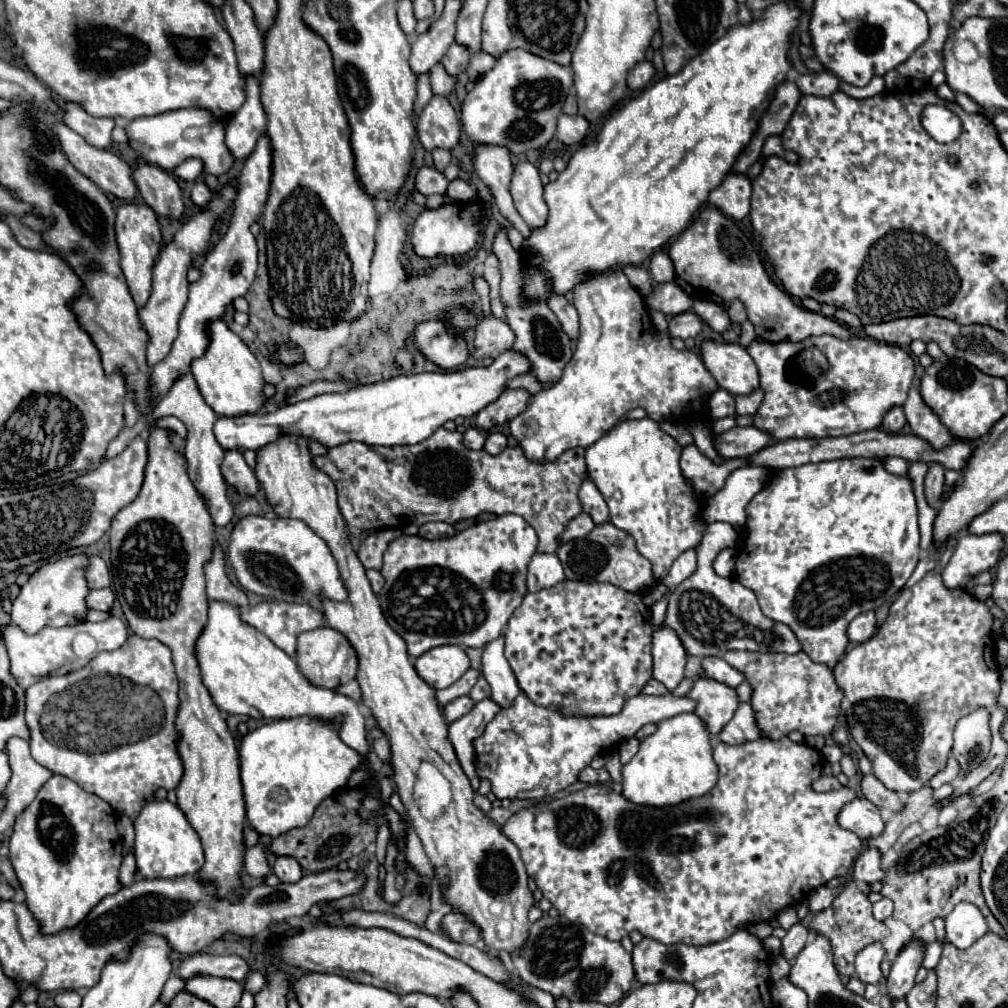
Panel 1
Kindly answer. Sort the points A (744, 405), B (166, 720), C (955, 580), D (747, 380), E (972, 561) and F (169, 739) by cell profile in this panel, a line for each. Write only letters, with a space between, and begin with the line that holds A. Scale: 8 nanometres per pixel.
A
B F
C E
D

